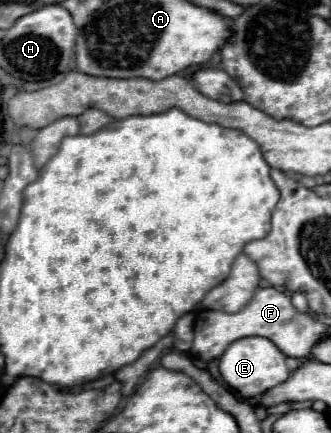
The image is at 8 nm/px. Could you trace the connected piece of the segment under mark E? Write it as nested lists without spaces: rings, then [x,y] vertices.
[[[251,336],[233,342],[219,360],[219,372],[227,386],[231,386],[241,396],[261,396],[265,390],[285,382],[289,378],[289,368],[285,364],[285,354],[267,338]]]

